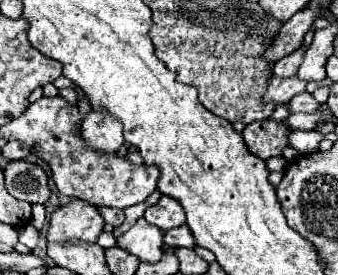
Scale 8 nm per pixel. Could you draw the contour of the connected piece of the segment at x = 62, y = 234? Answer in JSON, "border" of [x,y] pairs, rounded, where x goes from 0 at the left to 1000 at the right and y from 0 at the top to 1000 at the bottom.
{"border":[[[210,727],[192,749],[175,749],[151,778],[151,815],[139,844],[145,880],[287,880],[305,844],[311,800],[293,778],[293,756],[257,742],[251,727]]]}

